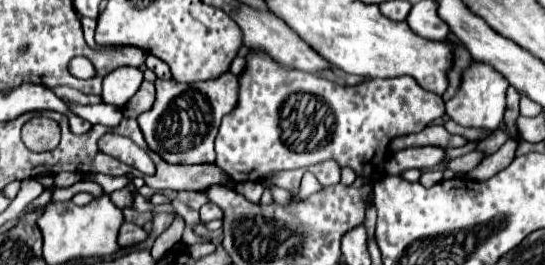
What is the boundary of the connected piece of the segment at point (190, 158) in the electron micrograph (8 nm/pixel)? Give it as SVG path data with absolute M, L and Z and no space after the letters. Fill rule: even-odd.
M224 73L218 79L200 83L178 83L174 79L156 79L156 101L150 111L138 117L138 125L144 133L148 147L168 163L200 165L214 163L214 137L220 121L236 107L238 79L232 73Z

